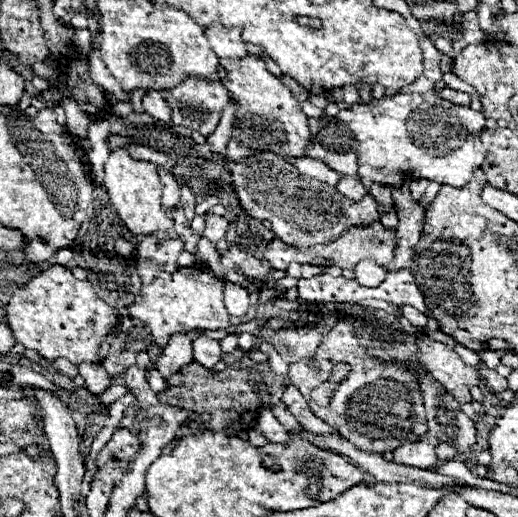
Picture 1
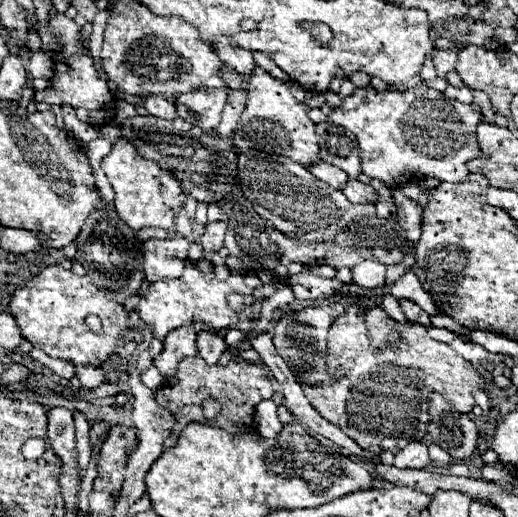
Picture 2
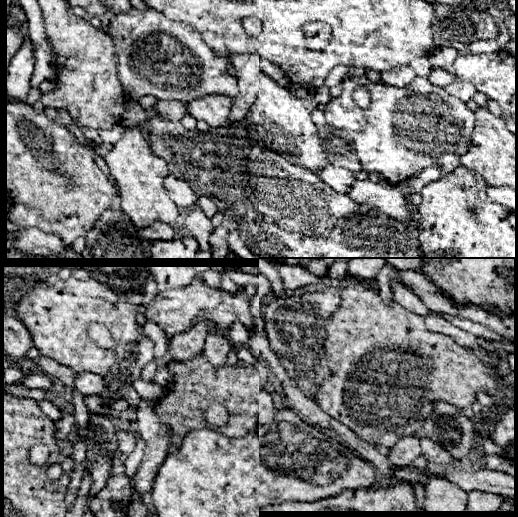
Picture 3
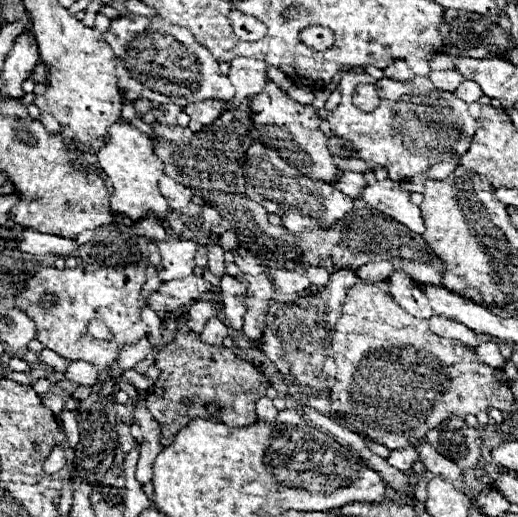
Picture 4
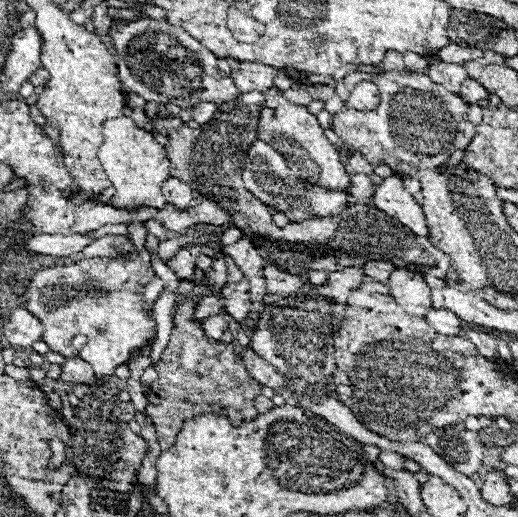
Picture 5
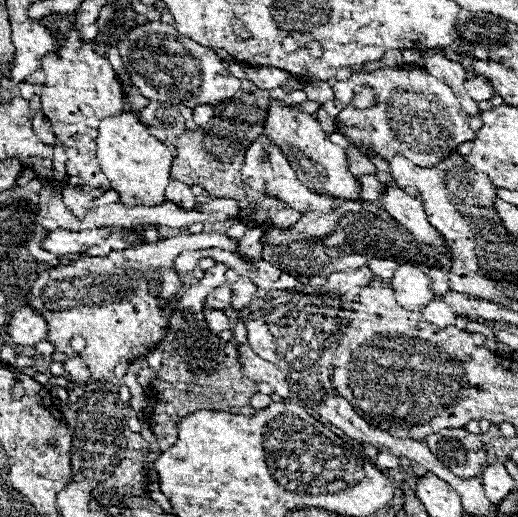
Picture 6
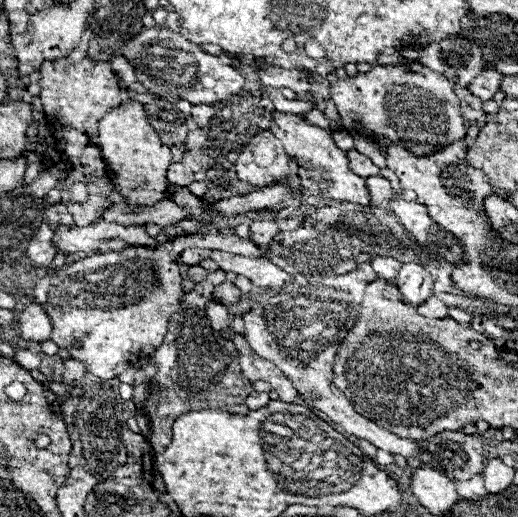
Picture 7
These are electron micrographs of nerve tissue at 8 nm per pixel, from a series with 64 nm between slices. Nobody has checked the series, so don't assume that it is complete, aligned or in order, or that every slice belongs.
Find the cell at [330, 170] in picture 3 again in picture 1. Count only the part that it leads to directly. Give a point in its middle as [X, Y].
[306, 166]

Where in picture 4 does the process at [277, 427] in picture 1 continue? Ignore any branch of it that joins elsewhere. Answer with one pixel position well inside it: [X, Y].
[266, 411]

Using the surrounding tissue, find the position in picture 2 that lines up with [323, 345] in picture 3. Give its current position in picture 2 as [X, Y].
[327, 352]

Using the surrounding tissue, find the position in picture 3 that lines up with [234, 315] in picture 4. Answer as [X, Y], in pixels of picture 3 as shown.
[238, 323]

